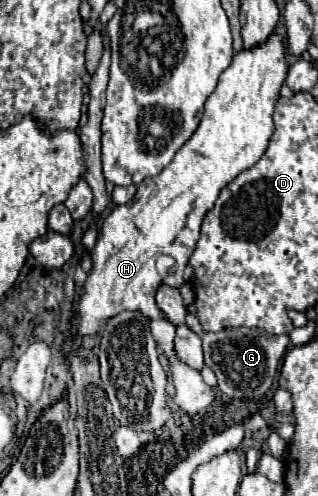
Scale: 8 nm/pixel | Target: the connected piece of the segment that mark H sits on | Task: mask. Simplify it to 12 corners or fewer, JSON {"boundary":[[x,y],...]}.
{"boundary":[[285,44],[237,52],[195,134],[115,206],[65,358],[184,283],[221,188],[263,156]]}

